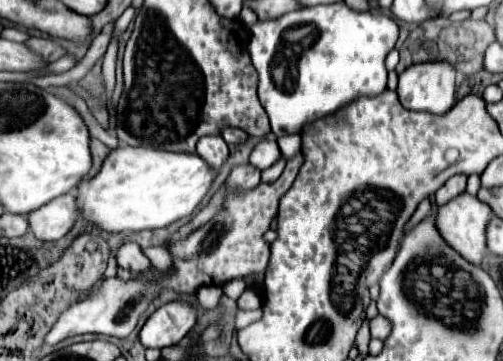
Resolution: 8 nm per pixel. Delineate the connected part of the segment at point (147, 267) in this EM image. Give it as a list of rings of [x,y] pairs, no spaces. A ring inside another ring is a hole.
[[[124,243],[124,245],[118,249],[116,259],[118,259],[118,265],[120,265],[122,269],[128,269],[128,271],[138,273],[138,275],[144,275],[144,273],[154,271],[150,259],[142,253],[142,249],[140,249],[136,243]]]

